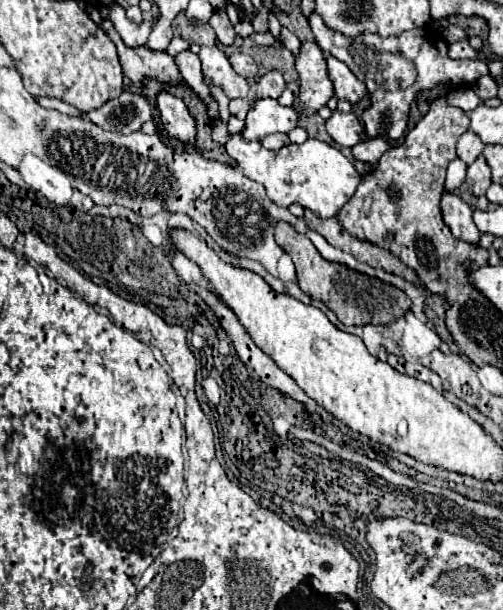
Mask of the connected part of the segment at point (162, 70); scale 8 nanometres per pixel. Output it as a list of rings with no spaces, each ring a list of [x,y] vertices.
[[[103,19],[99,27],[115,43],[117,53],[119,53],[119,61],[121,61],[121,67],[123,67],[123,73],[131,81],[137,81],[137,79],[143,81],[145,77],[155,77],[159,81],[169,81],[169,83],[175,83],[175,85],[183,83],[183,77],[181,77],[173,57],[167,55],[165,51],[153,51],[153,49],[149,49],[145,45],[137,47],[137,49],[127,47],[109,19]]]

